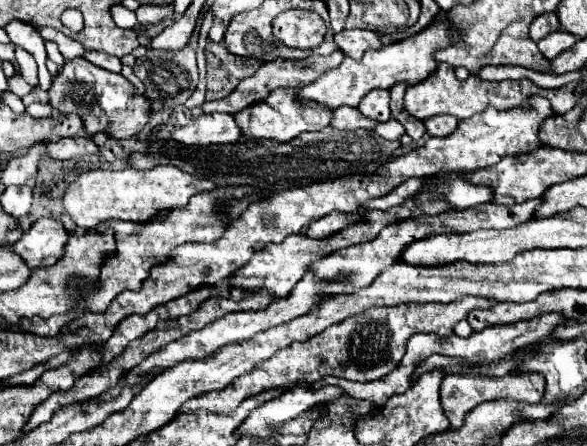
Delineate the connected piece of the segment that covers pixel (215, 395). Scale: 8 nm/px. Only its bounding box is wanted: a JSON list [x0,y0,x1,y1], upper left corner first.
[198,299,492,411]

